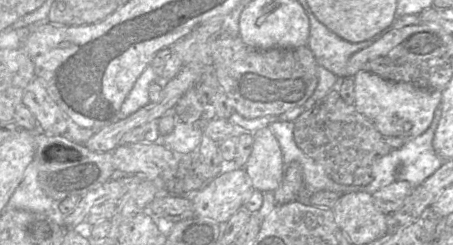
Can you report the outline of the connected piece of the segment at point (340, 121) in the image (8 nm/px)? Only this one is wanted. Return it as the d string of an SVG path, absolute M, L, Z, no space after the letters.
M336 88L296 118L293 135L297 146L307 156L319 163L335 182L347 186L363 186L372 182L376 162L410 139L384 137L354 105L345 103Z

